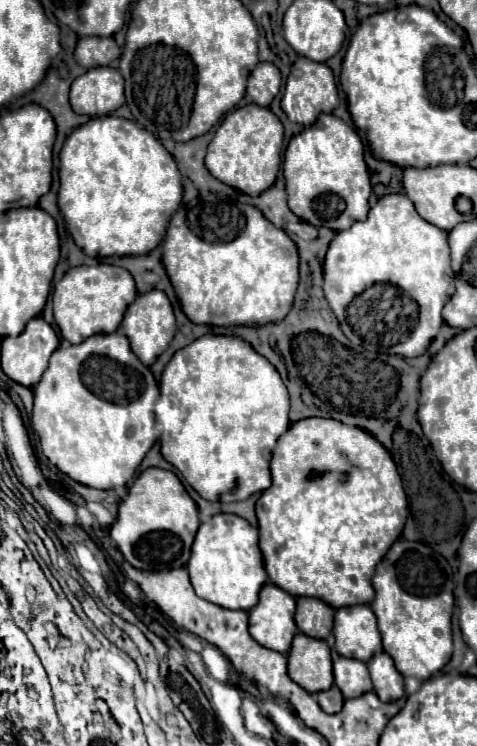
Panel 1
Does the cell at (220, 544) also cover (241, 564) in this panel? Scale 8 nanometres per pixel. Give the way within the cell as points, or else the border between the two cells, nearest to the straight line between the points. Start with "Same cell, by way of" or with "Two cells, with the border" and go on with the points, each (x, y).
Same cell, by way of (231, 552)

